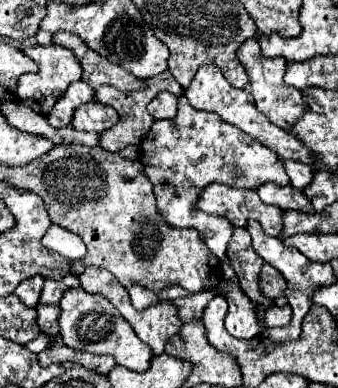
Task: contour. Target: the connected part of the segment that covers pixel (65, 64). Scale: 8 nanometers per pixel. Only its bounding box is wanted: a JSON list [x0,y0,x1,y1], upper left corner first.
[18,46,82,116]

